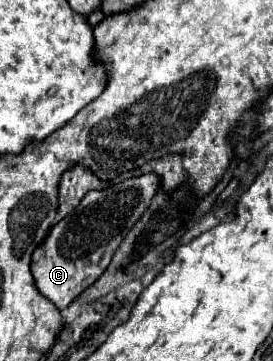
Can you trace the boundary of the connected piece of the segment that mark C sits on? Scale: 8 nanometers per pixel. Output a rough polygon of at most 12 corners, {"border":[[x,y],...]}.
{"border":[[159,175],[89,191],[33,251],[37,291],[65,309],[111,263]]}

